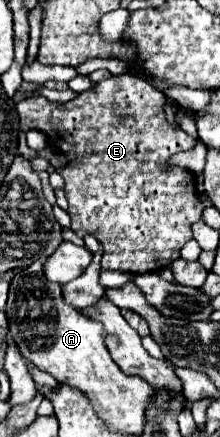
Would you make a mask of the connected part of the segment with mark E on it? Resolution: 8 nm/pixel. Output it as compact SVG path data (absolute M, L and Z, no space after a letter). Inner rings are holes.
M126 72L94 84L90 90L78 94L74 100L64 104L52 104L42 96L28 98L16 104L20 128L24 132L44 132L48 136L48 144L66 154L68 166L60 168L58 172L66 182L64 192L70 204L70 228L78 236L94 234L100 240L104 248L104 270L144 274L168 268L174 260L180 258L180 248L190 240L190 226L202 216L204 204L196 198L192 172L170 166L168 162L176 152L194 148L196 140L190 140L186 132L182 132L180 128L172 128L166 122L164 102L166 96L156 90L148 80Z

